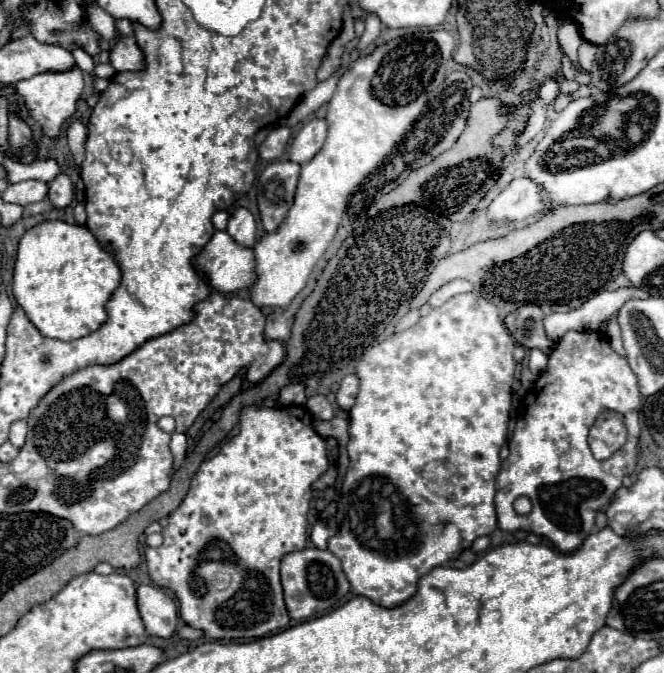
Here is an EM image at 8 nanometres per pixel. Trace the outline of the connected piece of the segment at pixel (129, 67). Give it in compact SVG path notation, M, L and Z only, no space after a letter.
M120 37L110 51L110 63L116 71L144 71L146 61L134 37Z

